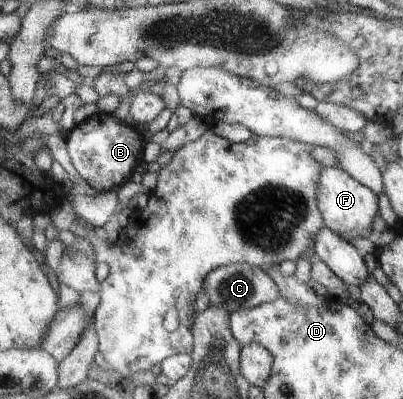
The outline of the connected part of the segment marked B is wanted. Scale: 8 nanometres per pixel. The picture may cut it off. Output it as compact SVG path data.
M96 112L66 135L67 150L75 170L96 192L117 191L144 162L145 140L134 126L108 113Z

